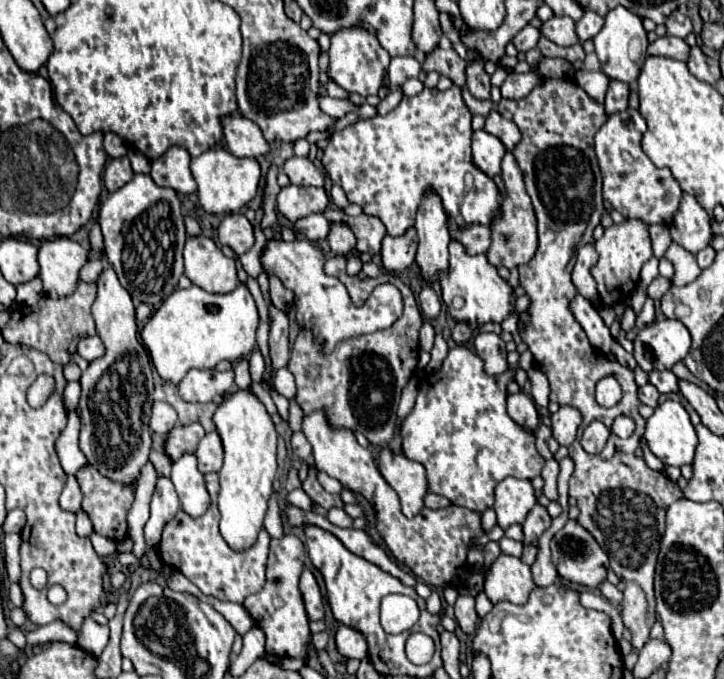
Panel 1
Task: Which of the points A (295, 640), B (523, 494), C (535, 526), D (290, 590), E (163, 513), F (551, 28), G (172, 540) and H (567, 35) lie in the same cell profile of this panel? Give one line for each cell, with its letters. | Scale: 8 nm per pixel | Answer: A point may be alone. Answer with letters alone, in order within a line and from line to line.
A D
B
C
E
F H
G

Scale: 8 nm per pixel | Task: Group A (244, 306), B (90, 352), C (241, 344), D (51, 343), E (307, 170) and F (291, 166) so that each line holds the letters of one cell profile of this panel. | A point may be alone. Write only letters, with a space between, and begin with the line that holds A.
A C
B
D
E F

